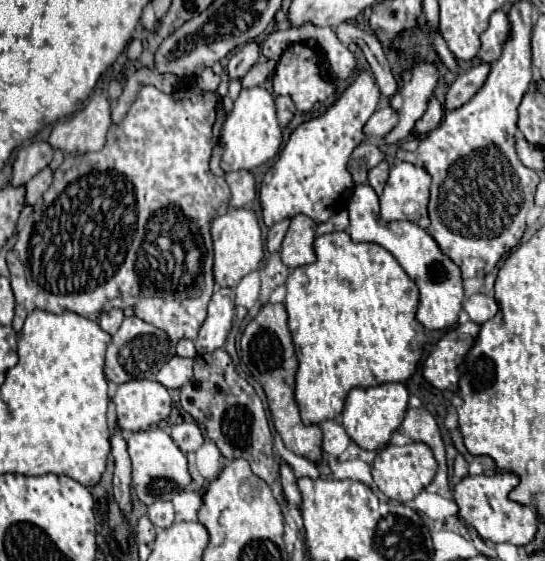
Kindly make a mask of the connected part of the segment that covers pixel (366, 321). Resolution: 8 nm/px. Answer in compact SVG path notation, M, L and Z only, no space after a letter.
M347 231L319 235L313 249L317 261L293 269L285 297L299 361L295 401L305 425L339 417L353 387L407 381L417 371L425 343L423 325L415 321L417 285L387 249L355 243Z

